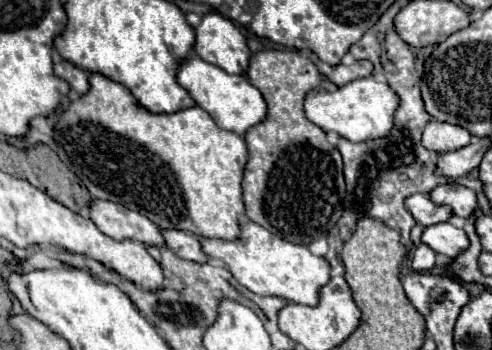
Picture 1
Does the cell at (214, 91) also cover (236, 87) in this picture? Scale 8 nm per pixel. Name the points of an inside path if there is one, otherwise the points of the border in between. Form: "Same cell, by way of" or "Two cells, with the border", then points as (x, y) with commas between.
Same cell, by way of (225, 88)

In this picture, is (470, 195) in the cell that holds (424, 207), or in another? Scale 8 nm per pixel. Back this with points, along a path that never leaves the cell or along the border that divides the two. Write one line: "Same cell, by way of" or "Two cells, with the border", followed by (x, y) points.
Two cells, with the border (429, 195), (430, 200), (432, 200), (434, 204), (448, 205), (449, 207), (452, 207), (453, 213), (455, 215)

